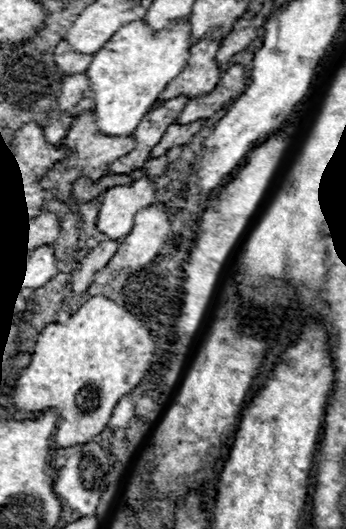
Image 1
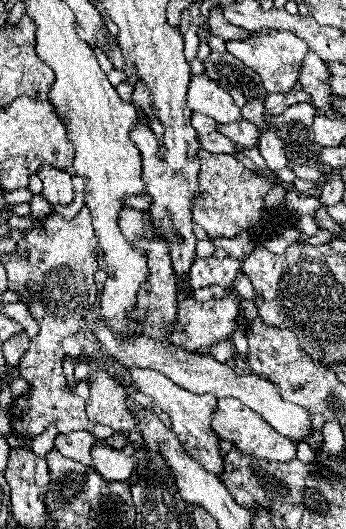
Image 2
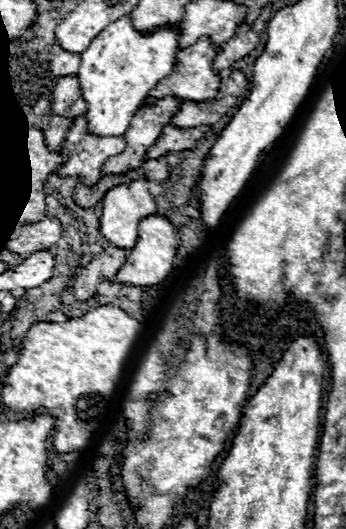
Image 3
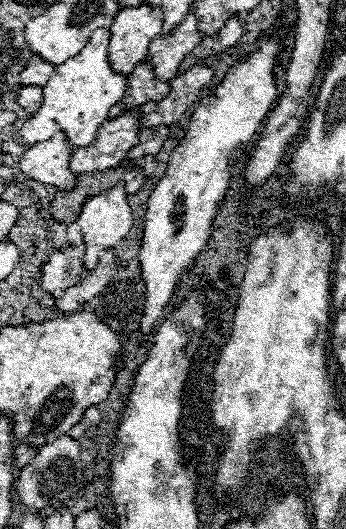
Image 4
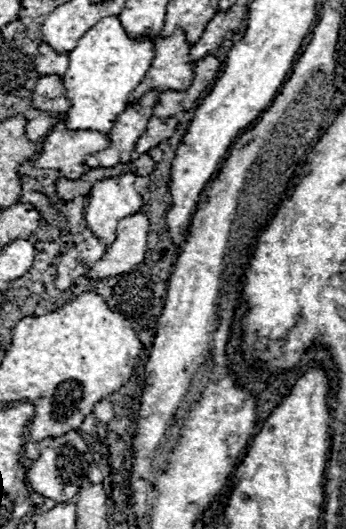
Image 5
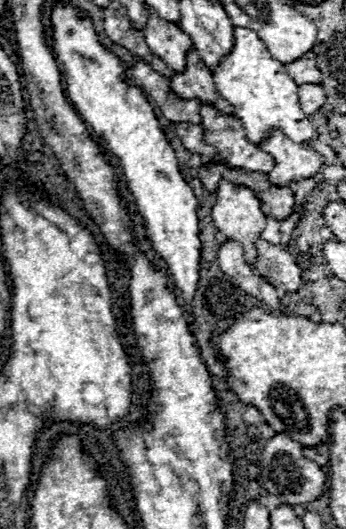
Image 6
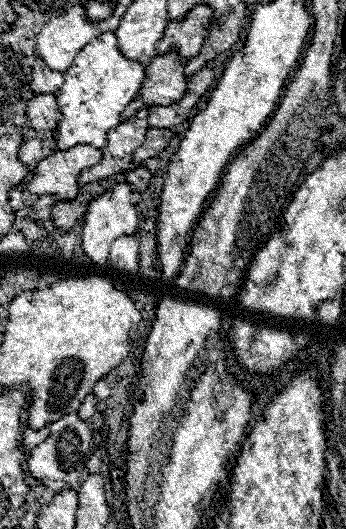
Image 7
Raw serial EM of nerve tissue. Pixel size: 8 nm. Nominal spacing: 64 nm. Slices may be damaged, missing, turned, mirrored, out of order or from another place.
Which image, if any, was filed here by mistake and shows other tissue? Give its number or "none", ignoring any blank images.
2

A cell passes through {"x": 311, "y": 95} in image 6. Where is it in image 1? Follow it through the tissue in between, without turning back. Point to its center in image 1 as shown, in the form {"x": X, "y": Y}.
{"x": 76, "y": 95}

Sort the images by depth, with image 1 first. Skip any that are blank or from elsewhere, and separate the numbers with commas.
1, 3, 5, 7, 6, 4

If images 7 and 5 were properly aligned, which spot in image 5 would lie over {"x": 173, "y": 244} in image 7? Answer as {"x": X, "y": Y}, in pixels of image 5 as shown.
{"x": 175, "y": 229}

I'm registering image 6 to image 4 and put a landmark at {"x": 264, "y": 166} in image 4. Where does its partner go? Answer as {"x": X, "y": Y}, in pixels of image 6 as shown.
{"x": 81, "y": 166}

